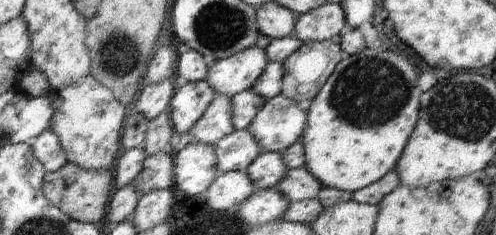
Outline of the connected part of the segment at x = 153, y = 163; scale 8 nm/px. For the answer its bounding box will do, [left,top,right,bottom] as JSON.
[131,152,174,197]

